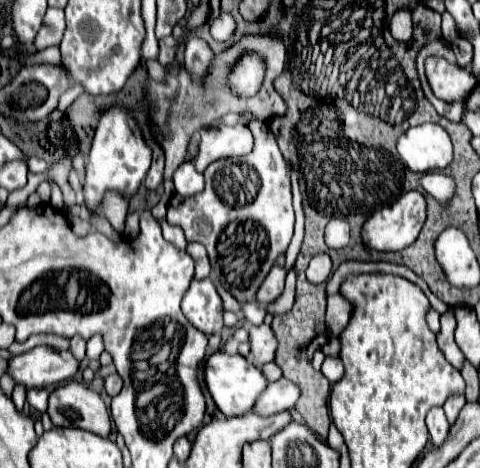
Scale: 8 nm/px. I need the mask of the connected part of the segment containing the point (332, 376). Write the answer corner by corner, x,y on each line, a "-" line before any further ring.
325,358
321,372
325,374
325,378
327,378
331,384
335,384
335,382
339,382
339,380
343,378
345,368
343,368
343,362
341,362
339,358

